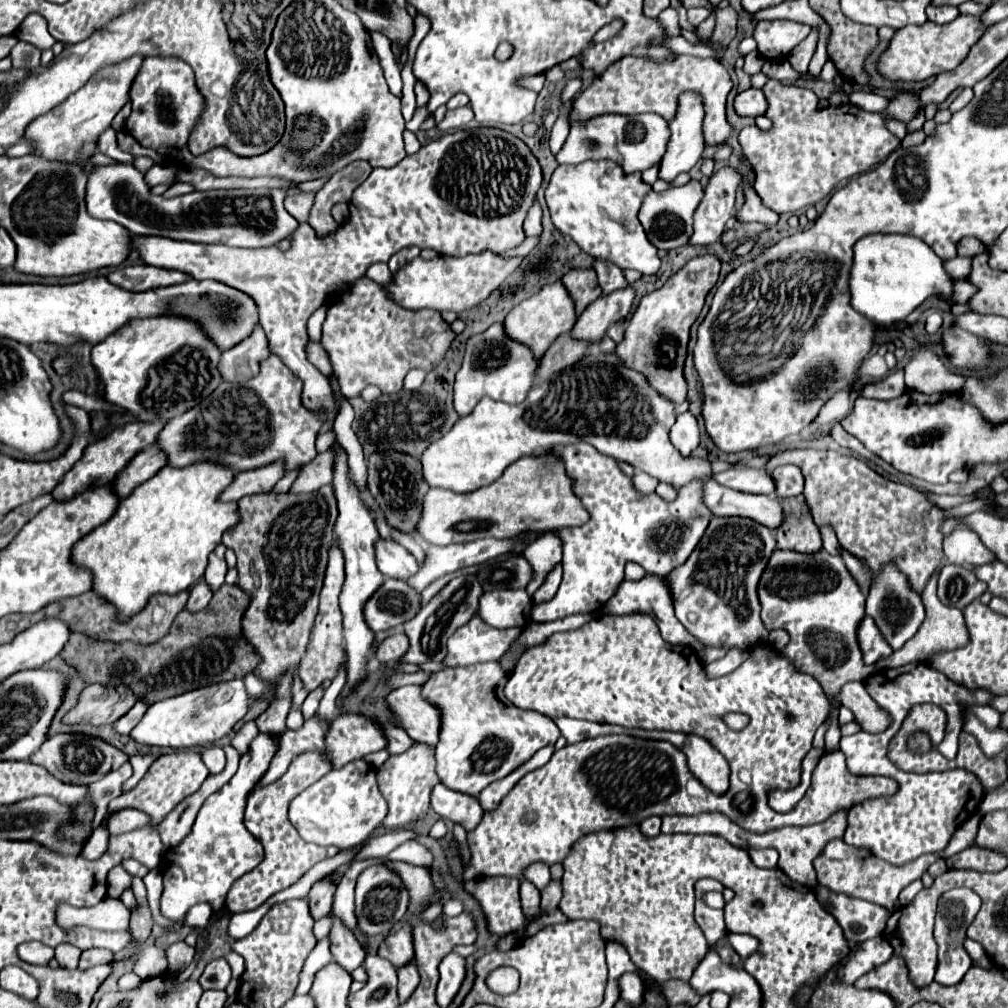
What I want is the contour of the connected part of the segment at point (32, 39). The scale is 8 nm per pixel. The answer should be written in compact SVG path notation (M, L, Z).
M29 15L25 23L21 23L21 29L17 29L17 37L41 51L51 47L51 43L47 43L47 23L45 19L41 19L41 15Z

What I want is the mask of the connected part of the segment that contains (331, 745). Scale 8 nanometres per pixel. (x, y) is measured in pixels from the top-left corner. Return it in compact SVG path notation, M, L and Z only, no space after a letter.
M339 715L325 735L325 759L333 769L385 749L385 737L369 715Z

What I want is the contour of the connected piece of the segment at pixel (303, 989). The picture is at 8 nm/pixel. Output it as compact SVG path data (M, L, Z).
M321 939L315 949L309 953L305 965L303 965L303 971L301 971L301 979L299 979L299 985L297 985L297 991L295 995L307 995L309 989L311 989L311 983L313 983L313 975L325 967L329 961L331 961L331 953L329 953L329 939Z

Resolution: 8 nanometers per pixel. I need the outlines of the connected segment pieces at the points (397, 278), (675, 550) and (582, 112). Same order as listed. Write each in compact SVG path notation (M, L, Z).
M481 251L477 255L465 255L465 257L435 257L431 261L423 261L421 257L413 259L413 263L407 263L399 273L393 275L393 283L389 283L385 289L389 295L407 309L435 309L439 313L443 311L467 311L469 307L477 307L497 287L503 285L503 281L513 275L525 257L511 257L505 259L499 253Z
M573 443L565 447L561 455L563 455L565 471L573 479L574 493L581 497L581 501L585 503L585 509L591 509L591 521L573 529L557 529L559 537L563 539L563 581L559 591L555 593L555 599L533 605L531 610L533 621L555 621L575 613L597 611L617 591L617 585L623 581L623 567L627 561L639 563L641 567L645 567L645 571L653 575L659 575L659 577L669 575L669 571L679 567L691 555L691 551L703 537L711 519L711 511L701 501L699 483L689 483L681 487L679 497L673 503L667 503L655 493L639 495L631 485L631 477L625 477L617 467L617 461L609 459L609 455L601 455L593 445Z
M677 55L675 61L651 63L647 59L623 57L613 63L603 75L599 75L587 89L575 99L571 119L591 119L603 113L621 113L621 115L639 115L639 113L657 113L663 119L671 119L677 111L679 93L693 89L705 99L705 143L719 145L731 135L731 127L725 119L725 99L733 87L733 81L727 69L715 59L697 59L691 55Z

